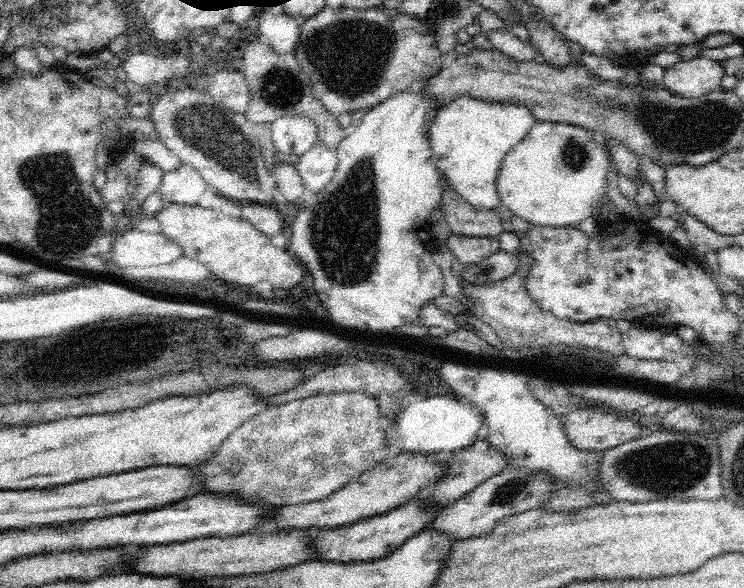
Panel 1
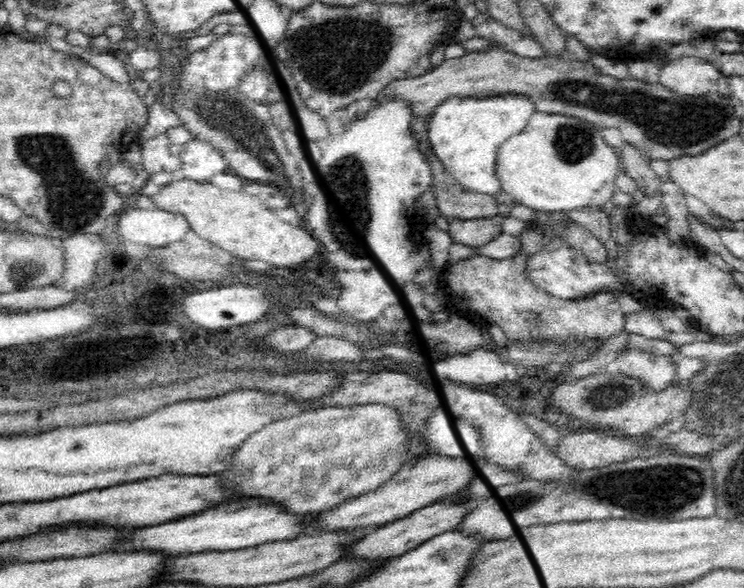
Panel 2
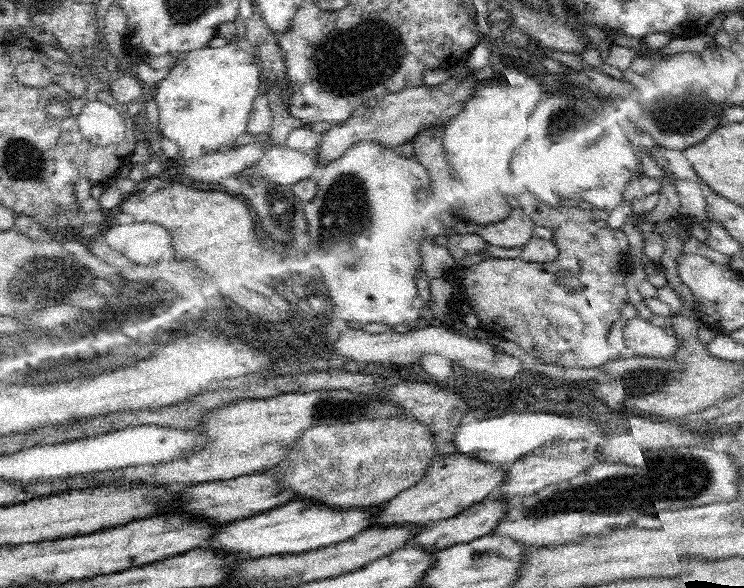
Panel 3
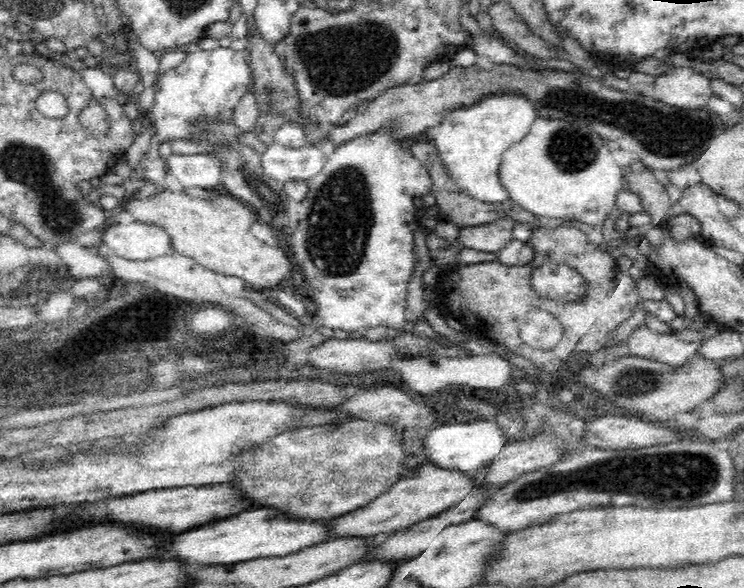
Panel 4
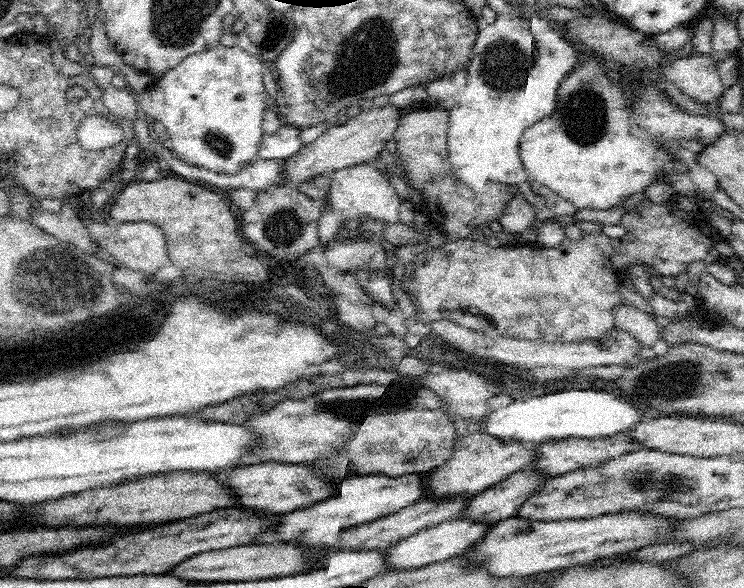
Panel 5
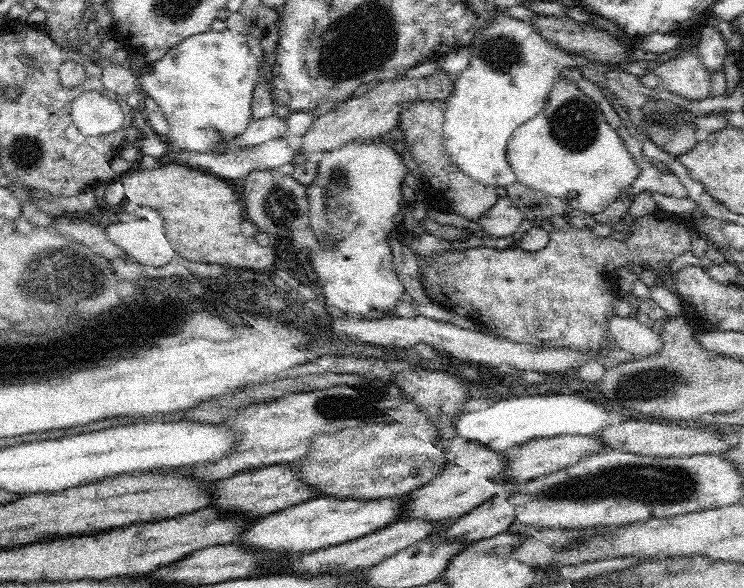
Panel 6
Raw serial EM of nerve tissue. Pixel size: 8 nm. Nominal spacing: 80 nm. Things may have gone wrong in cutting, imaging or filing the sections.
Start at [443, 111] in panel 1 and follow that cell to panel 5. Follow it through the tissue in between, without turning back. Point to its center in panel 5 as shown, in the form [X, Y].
[514, 76]

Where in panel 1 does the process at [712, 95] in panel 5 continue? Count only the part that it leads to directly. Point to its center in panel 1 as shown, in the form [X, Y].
[699, 77]

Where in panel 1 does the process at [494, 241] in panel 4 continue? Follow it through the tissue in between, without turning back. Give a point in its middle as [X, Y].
[468, 251]

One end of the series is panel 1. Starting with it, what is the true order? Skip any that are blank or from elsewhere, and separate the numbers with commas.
1, 2, 4, 3, 6, 5

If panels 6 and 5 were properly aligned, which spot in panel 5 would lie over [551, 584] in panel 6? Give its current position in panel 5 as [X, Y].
[547, 570]

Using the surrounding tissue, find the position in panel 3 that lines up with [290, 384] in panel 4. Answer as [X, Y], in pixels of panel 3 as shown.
[305, 379]

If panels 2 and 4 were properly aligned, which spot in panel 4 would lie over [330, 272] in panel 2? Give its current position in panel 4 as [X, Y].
[310, 289]

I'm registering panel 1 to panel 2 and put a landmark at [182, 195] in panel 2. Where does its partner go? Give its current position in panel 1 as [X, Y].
[171, 218]

